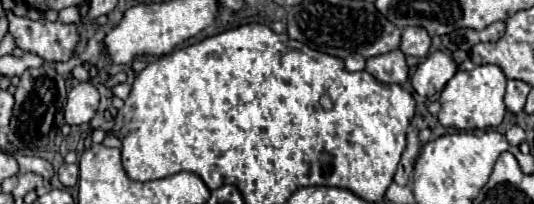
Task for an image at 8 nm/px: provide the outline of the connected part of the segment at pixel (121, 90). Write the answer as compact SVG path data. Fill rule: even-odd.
M128 68L126 73L128 76L127 81L125 83L121 83L121 84L115 86L112 89L113 95L121 98L122 100L127 99L127 97L130 93L131 85L135 79L135 74L134 74L132 68Z

